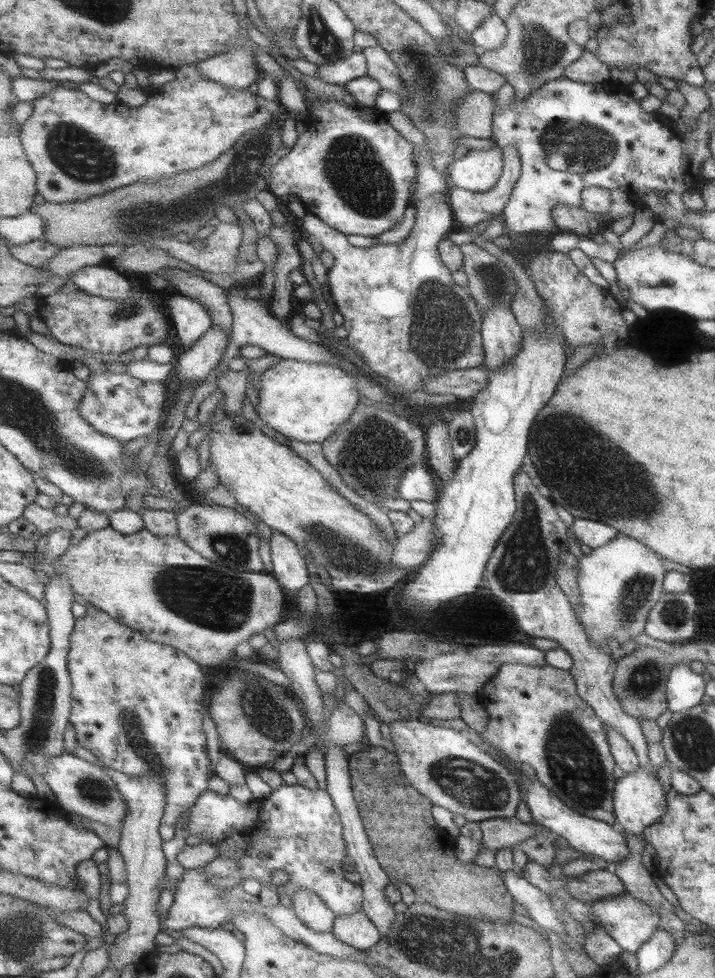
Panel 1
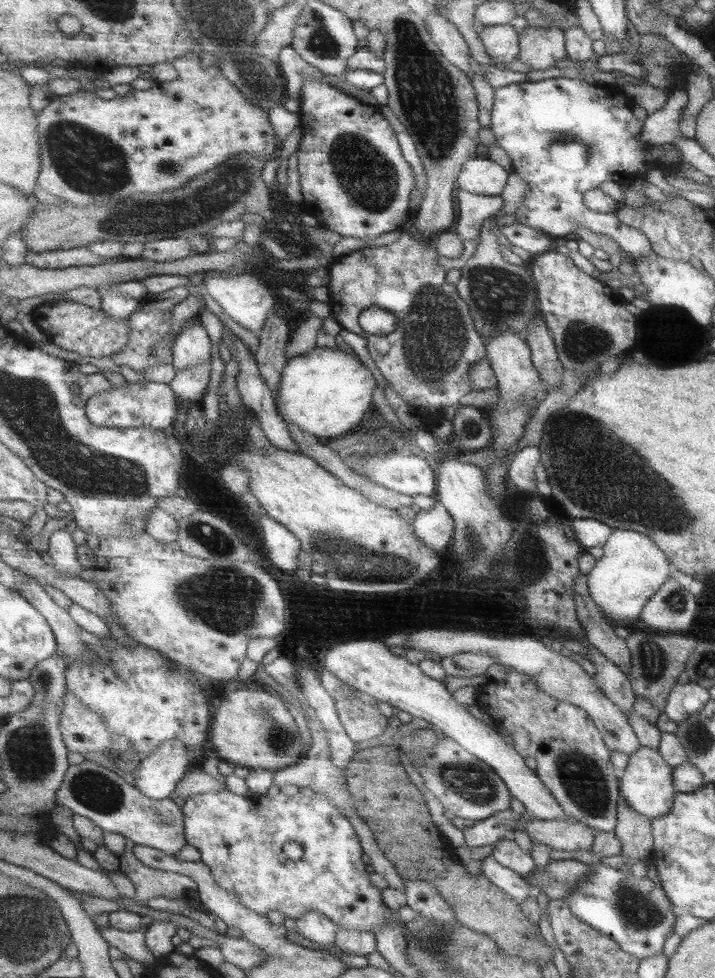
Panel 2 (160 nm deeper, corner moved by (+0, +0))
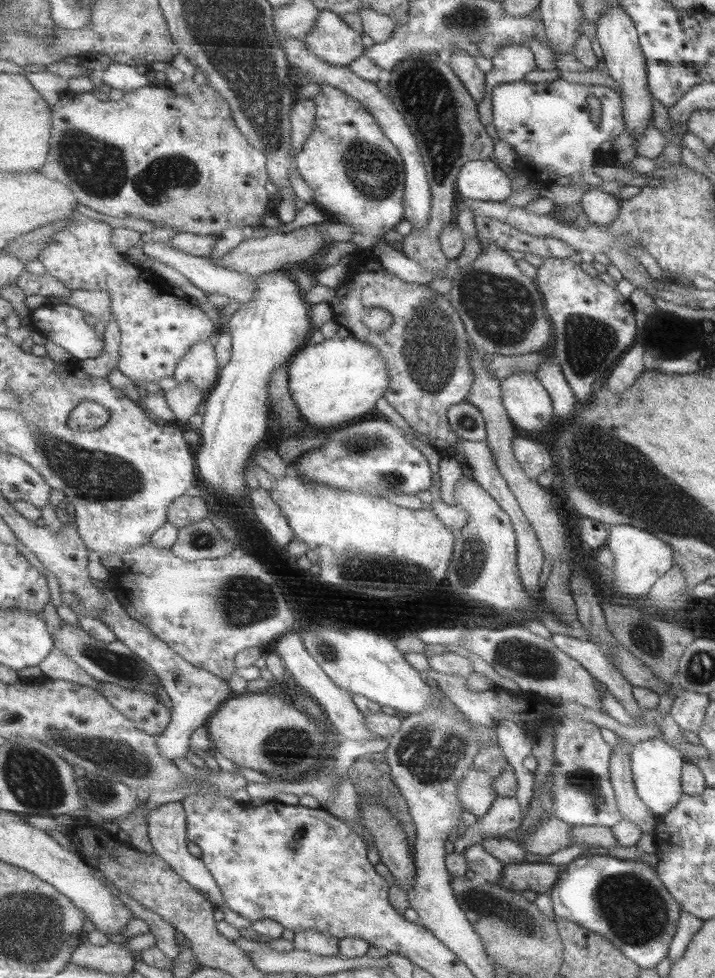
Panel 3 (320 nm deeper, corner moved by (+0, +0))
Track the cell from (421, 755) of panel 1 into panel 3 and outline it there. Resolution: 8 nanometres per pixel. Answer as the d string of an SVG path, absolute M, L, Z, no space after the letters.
M471 765L470 771L463 777L459 787L459 794L467 813L473 816L487 814L489 805L497 797L491 789L492 780L493 778L489 777L487 773L477 771L475 766Z

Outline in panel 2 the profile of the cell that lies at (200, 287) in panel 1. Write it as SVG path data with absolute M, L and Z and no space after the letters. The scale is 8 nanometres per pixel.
M223 323L223 330L225 330L223 340L229 346L233 362L238 364L240 368L240 374L238 377L238 390L240 391L240 396L244 400L244 404L250 408L255 419L259 422L259 428L264 432L272 446L285 451L301 453L299 443L291 437L291 430L287 428L286 420L281 416L278 410L277 401L275 400L273 391L269 388L267 382L265 382L258 361L255 356L252 355L253 351L249 349L247 344L245 344L237 334L234 334L234 327L229 327L227 323Z

